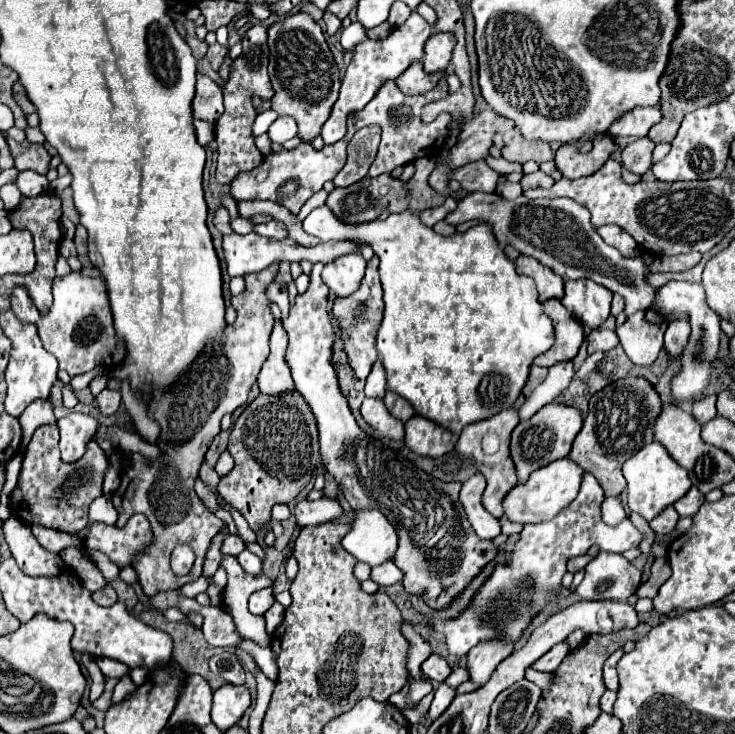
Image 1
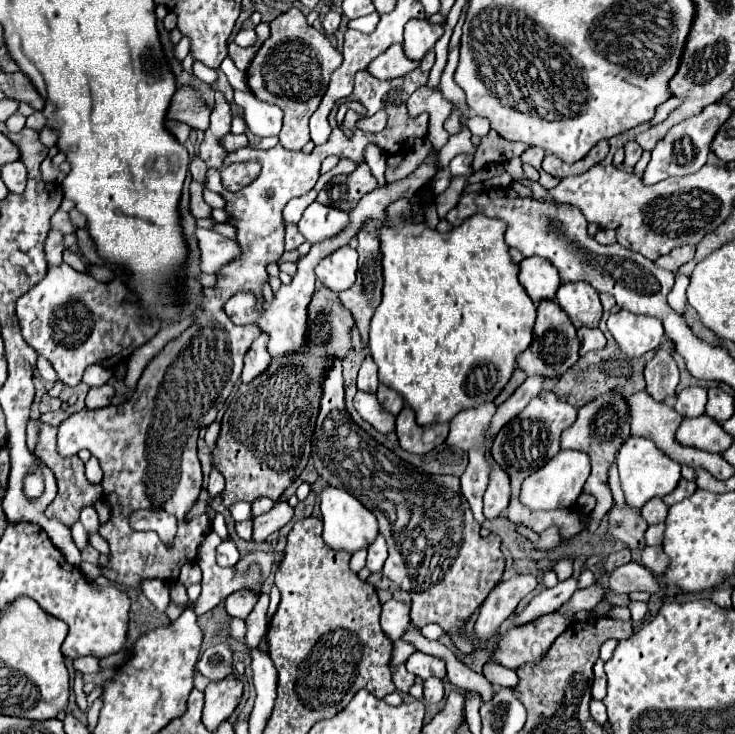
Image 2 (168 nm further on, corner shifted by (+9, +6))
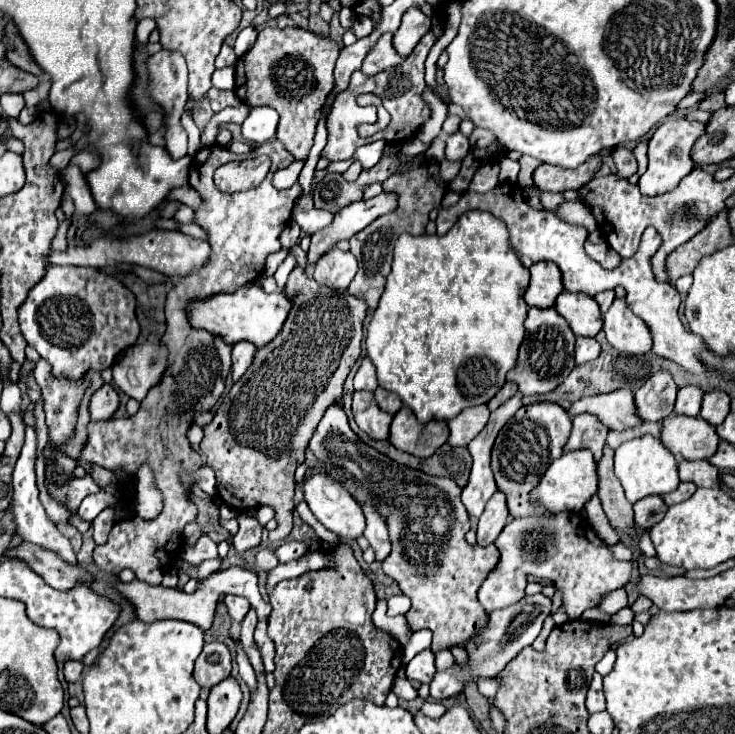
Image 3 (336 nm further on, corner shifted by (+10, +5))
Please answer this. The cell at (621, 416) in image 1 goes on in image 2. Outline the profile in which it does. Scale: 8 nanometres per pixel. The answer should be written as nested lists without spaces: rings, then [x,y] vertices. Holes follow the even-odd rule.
[[[608,392],[600,398],[596,398],[594,402],[582,406],[578,410],[576,422],[562,434],[562,448],[582,450],[592,460],[592,472],[590,472],[590,476],[584,484],[584,492],[592,494],[598,500],[596,508],[590,512],[590,524],[588,524],[590,532],[596,532],[602,518],[606,516],[606,512],[612,506],[612,492],[610,492],[610,486],[608,486],[608,468],[614,462],[614,452],[620,446],[620,440],[628,434],[630,434],[630,422],[626,418],[626,402],[616,392]]]

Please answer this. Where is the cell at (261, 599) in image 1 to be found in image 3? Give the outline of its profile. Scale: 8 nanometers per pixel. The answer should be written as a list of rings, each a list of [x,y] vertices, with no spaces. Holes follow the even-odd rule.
[[[227,595],[223,601],[225,601],[225,605],[227,605],[227,609],[229,609],[229,615],[233,617],[233,621],[241,621],[241,619],[247,615],[247,611],[251,609],[251,607],[249,607],[249,601],[247,601],[245,597]]]

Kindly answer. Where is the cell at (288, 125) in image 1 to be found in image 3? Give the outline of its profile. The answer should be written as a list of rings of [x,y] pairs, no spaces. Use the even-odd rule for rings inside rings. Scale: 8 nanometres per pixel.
[[[249,107],[249,115],[243,121],[243,137],[251,143],[265,143],[277,133],[279,115],[271,107]]]

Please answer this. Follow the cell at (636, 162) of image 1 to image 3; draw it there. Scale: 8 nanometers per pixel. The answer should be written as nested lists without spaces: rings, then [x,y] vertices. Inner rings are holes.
[[[615,147],[613,159],[615,159],[615,165],[617,165],[617,175],[619,177],[625,177],[627,179],[633,173],[637,173],[637,159],[635,159],[635,155],[633,155],[631,149]]]

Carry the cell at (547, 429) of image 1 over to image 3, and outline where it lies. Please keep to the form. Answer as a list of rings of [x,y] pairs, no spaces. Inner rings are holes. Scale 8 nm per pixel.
[[[539,401],[531,405],[523,405],[515,417],[499,431],[497,441],[491,451],[491,469],[495,473],[497,489],[507,495],[509,517],[531,517],[545,515],[541,505],[533,505],[529,501],[529,491],[539,483],[541,475],[547,467],[563,455],[563,445],[567,443],[571,431],[571,415],[557,403]]]

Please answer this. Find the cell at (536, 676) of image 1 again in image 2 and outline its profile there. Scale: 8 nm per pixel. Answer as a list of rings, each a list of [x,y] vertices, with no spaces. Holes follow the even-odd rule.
[[[490,660],[482,666],[482,674],[486,676],[486,680],[488,680],[492,686],[500,686],[500,688],[510,686],[510,688],[512,688],[512,686],[518,684],[518,676],[516,676],[514,670],[504,668],[504,666],[500,666],[500,664],[496,664],[496,662],[490,662]]]

